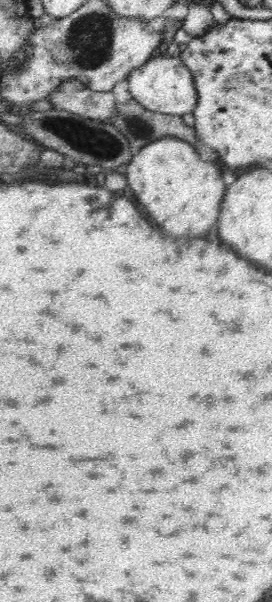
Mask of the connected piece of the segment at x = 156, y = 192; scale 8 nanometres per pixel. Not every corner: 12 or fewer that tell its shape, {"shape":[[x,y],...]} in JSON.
{"shape":[[170,136],[125,176],[170,240],[204,238],[227,189]]}

